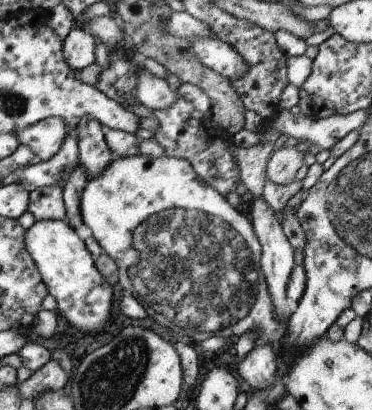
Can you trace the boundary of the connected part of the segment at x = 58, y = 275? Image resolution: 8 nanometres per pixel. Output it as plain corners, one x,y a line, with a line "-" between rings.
36,220
25,232
25,246
47,293
57,301
58,315
77,328
80,336
99,334
111,318
113,288
97,272
93,256
75,229
63,220

